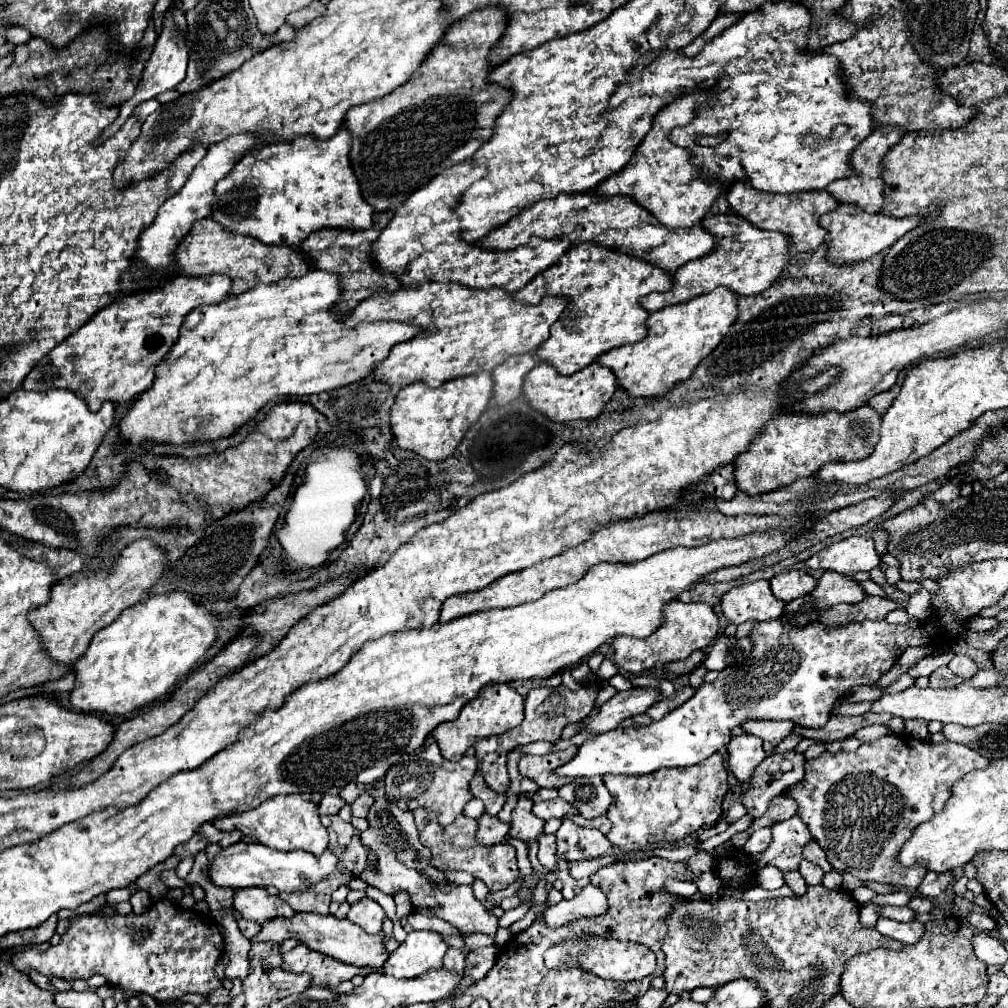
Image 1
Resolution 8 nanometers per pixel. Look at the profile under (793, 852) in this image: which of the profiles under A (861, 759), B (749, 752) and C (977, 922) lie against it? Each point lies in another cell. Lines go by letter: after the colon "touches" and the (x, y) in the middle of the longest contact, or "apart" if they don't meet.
A: touches (805, 825)
B: apart
C: apart

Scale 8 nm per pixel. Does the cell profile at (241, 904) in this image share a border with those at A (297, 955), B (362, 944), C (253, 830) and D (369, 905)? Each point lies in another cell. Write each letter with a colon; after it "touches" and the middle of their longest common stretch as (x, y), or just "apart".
A: apart
B: touches (279, 917)
C: apart
D: apart

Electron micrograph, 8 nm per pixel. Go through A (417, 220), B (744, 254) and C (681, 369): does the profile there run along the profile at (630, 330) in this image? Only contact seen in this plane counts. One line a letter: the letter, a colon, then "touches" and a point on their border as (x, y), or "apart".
A: touches (542, 270)
B: touches (654, 292)
C: touches (630, 342)

